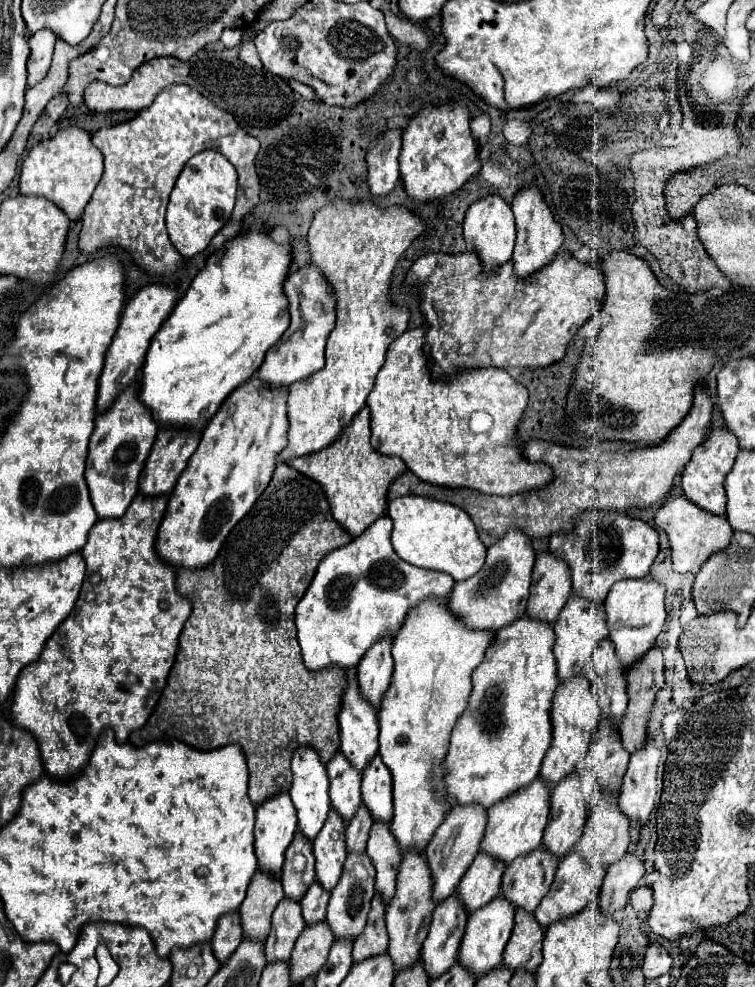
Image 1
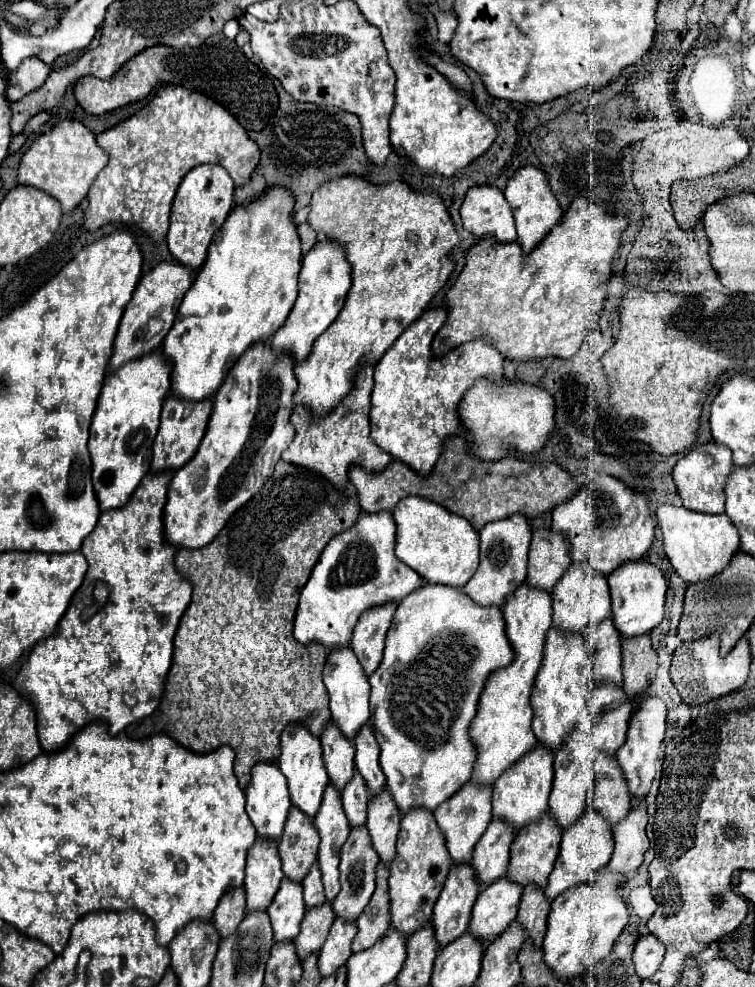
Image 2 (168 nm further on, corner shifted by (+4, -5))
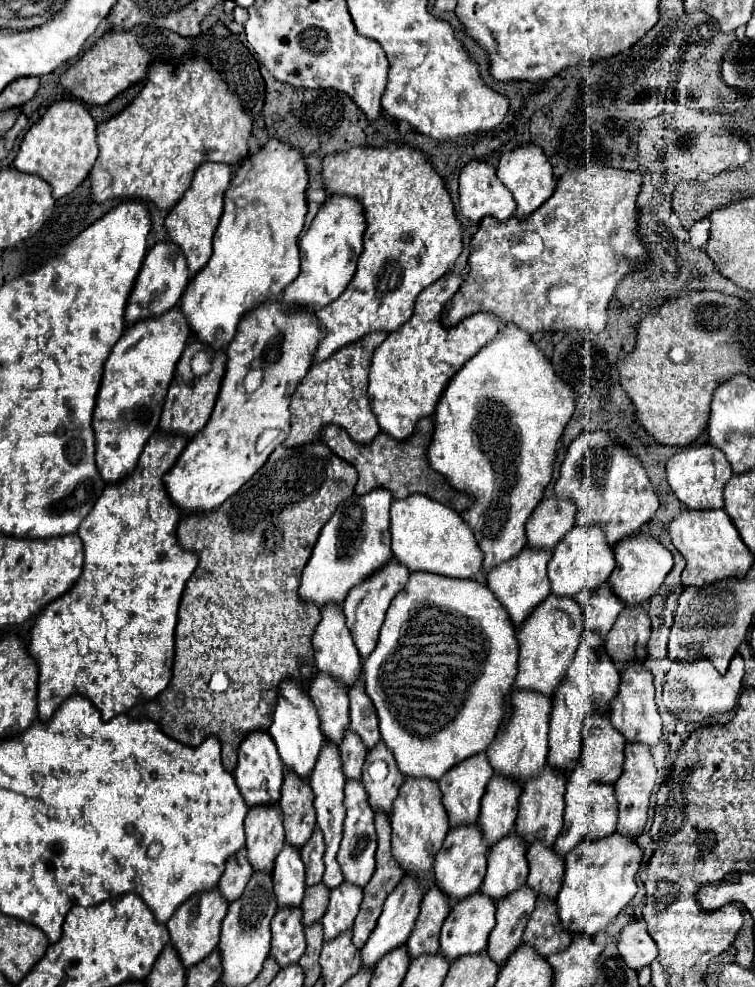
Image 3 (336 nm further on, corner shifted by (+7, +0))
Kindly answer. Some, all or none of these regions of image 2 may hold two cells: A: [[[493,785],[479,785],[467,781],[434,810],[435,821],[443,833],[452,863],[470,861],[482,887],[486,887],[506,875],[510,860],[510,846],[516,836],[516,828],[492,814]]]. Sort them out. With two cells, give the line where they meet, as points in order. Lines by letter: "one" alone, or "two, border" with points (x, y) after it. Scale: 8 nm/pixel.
A: two, border (492, 815), (487, 827), (474, 845), (470, 861)

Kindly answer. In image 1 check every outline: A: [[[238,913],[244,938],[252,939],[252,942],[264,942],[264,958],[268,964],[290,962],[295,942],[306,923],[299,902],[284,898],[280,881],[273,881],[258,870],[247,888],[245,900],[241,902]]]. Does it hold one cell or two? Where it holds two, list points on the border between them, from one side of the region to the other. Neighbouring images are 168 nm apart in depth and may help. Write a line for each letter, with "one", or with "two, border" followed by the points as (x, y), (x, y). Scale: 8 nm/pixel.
A: two, border (283, 897), (272, 910), (270, 930), (264, 941)

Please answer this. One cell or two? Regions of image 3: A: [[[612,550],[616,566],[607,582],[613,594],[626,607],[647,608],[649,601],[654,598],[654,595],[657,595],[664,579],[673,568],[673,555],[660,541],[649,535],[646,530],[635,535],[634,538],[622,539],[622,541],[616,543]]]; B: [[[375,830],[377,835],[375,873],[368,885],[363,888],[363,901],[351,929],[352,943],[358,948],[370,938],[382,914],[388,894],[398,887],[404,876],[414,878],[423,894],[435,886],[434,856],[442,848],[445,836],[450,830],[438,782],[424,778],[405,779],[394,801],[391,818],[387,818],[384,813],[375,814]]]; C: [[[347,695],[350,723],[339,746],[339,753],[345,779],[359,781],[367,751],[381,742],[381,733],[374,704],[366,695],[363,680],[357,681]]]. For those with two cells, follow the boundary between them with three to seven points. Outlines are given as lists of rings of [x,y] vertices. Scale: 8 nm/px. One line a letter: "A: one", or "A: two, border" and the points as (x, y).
A: one
B: two, border (389, 818), (391, 857), (404, 875)
C: two, border (348, 728), (358, 737), (367, 750)

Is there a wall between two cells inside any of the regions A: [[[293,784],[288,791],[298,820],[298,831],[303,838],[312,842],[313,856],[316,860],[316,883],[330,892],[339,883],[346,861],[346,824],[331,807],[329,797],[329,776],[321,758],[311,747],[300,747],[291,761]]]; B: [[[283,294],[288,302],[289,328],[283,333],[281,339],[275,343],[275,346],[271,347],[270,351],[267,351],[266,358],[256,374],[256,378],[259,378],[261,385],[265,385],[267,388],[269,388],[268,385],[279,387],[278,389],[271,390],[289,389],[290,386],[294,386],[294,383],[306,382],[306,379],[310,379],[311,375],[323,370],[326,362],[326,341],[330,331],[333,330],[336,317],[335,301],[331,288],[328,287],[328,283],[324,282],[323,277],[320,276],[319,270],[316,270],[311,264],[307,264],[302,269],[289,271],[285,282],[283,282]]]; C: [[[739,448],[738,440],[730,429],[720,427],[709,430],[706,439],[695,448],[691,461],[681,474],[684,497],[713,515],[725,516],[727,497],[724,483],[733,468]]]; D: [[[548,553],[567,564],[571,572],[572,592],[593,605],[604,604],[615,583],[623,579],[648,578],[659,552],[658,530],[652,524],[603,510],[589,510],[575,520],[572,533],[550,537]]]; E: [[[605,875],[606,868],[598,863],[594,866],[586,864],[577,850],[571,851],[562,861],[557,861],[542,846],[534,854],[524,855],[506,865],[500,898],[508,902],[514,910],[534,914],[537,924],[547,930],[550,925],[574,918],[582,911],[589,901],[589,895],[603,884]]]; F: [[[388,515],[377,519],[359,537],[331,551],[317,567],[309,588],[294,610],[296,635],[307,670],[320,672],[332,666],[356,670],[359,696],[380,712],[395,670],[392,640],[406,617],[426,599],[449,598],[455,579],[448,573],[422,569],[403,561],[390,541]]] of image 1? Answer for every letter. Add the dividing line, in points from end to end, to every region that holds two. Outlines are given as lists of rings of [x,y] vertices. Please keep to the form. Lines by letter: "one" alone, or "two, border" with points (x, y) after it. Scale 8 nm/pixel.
A: two, border (331, 807), (322, 825), (322, 829), (314, 837), (313, 842)
B: one
C: one
D: one
E: two, border (558, 861), (550, 887), (533, 911), (534, 913)
F: two, border (391, 640), (384, 638), (378, 641), (362, 657), (355, 669)

